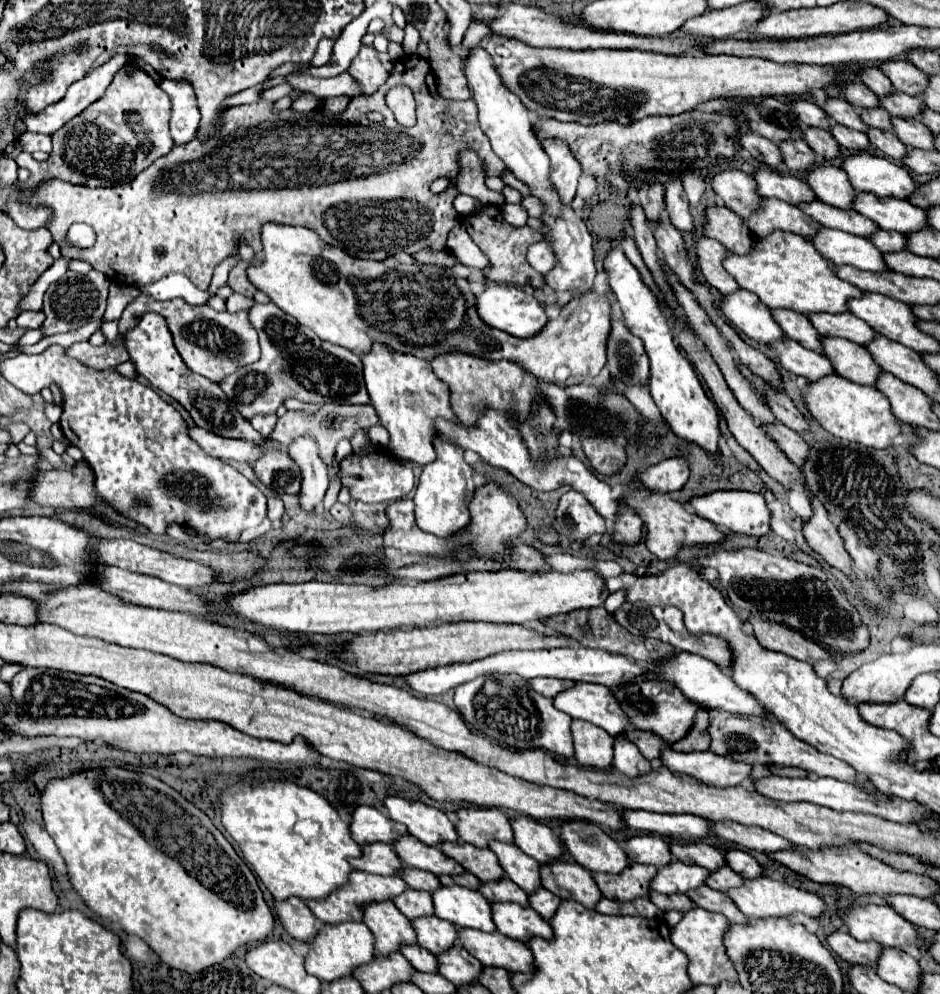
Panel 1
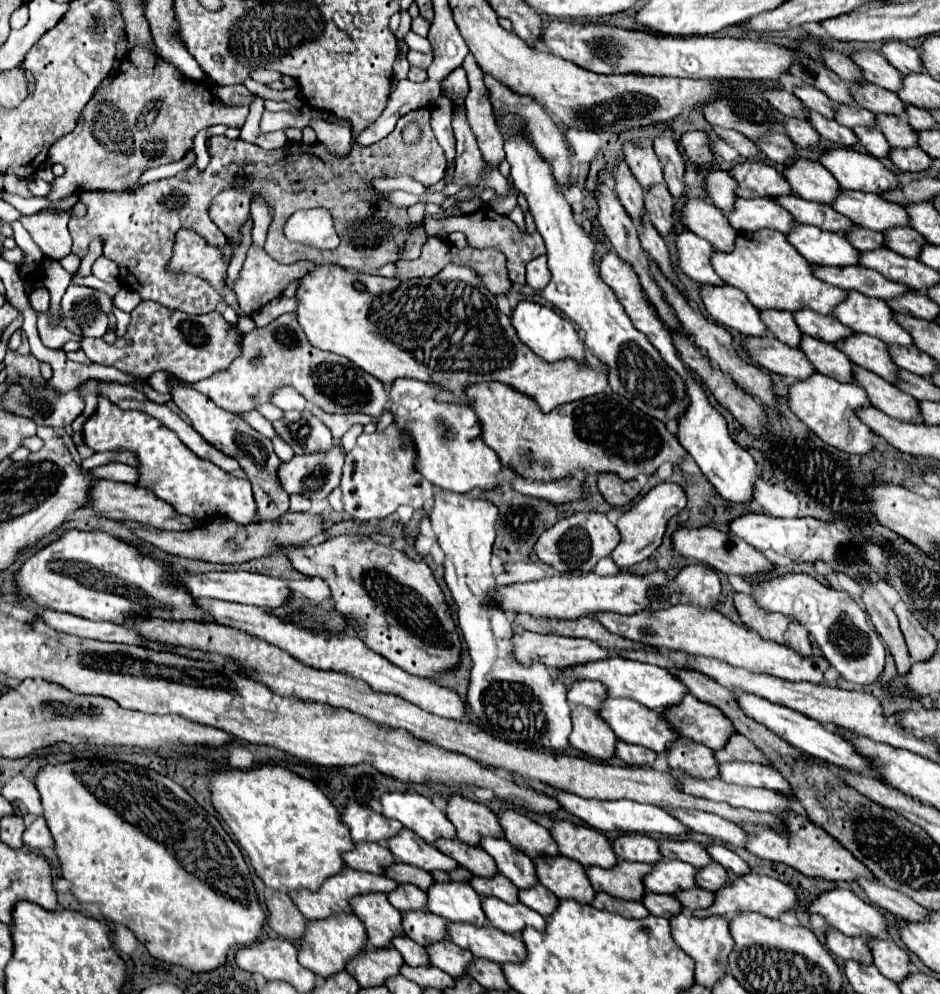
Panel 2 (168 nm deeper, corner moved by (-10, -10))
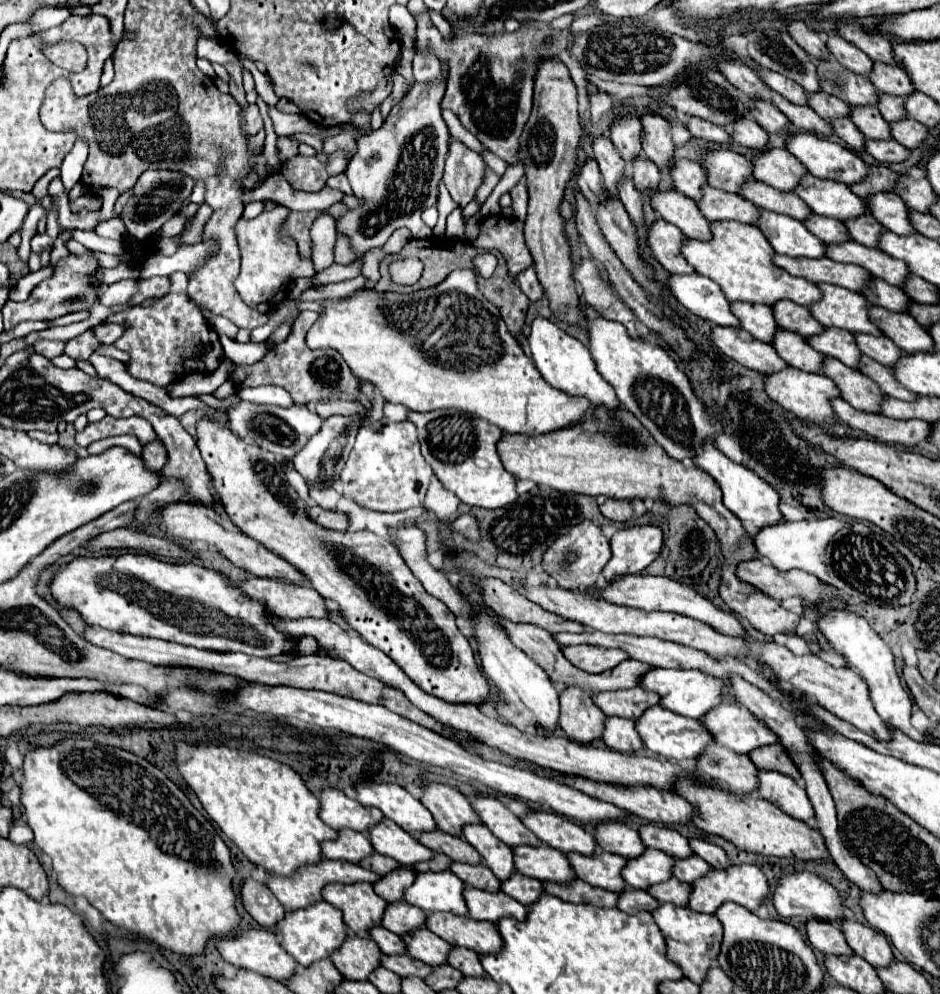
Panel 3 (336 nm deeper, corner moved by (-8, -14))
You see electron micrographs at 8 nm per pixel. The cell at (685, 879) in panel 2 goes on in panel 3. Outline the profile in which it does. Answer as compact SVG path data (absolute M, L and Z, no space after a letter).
M646 848L640 856L626 860L626 866L622 868L622 878L628 886L646 890L648 886L664 882L672 876L672 862L672 856L660 850Z

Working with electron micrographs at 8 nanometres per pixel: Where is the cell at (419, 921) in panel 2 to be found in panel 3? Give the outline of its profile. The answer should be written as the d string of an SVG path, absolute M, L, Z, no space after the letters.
M404 900L388 904L388 908L384 910L384 916L382 916L382 926L398 936L408 930L416 930L424 922L426 922L426 912Z

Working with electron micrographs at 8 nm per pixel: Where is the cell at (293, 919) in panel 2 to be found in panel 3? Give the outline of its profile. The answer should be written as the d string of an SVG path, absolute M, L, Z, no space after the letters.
M246 878L240 884L242 904L246 912L264 928L274 928L276 922L284 916L284 906L276 900L276 896L260 882Z

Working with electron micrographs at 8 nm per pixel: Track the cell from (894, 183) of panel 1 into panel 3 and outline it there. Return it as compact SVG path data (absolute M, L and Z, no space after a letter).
M788 132L786 148L818 178L854 184L868 174L868 166L854 152L810 132Z

